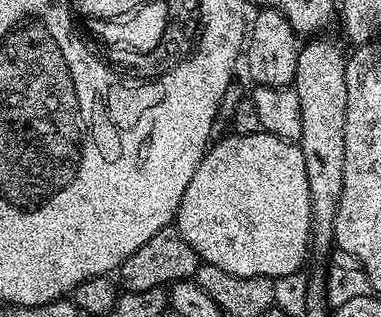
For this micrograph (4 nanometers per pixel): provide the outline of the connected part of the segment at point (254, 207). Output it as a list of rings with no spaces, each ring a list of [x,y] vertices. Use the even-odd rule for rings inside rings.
[[[262,130],[248,136],[228,134],[216,139],[201,158],[193,178],[189,178],[189,186],[185,186],[185,194],[181,198],[181,206],[173,224],[179,229],[181,238],[185,238],[189,246],[193,246],[202,263],[212,264],[228,274],[237,274],[241,278],[267,276],[271,280],[278,281],[279,276],[293,275],[306,262],[311,247],[311,203],[309,202],[309,177],[305,174],[305,154],[301,154],[298,143],[282,140]]]

